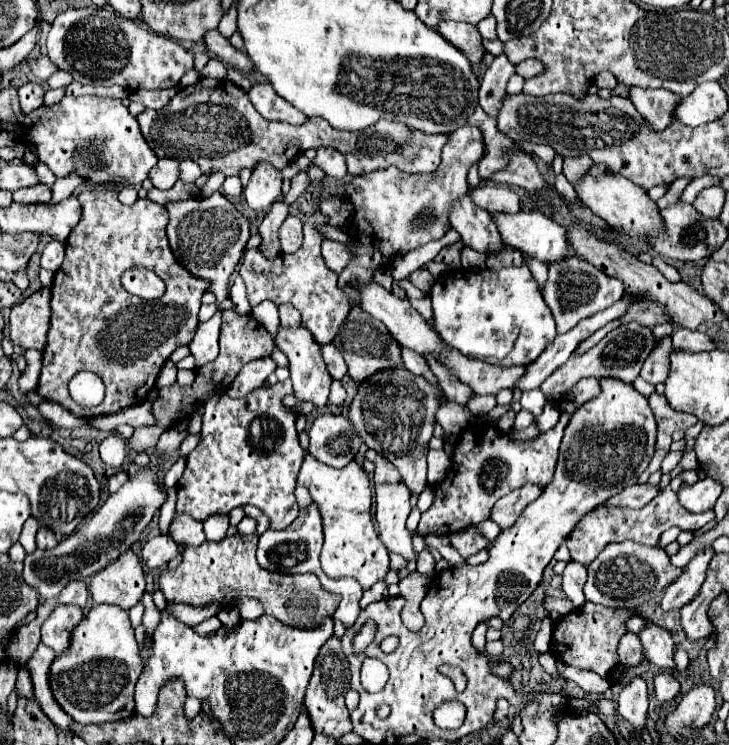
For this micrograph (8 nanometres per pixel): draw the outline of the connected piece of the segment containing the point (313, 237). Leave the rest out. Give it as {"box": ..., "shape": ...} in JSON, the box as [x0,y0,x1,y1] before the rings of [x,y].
{"box":[239,212,359,344],"shape":[[[315,212],[311,220],[303,224],[303,244],[293,254],[281,254],[275,260],[267,260],[259,248],[251,248],[245,252],[239,274],[245,280],[247,296],[251,306],[257,306],[263,300],[273,300],[277,306],[291,302],[303,318],[303,326],[313,334],[313,338],[319,344],[327,344],[335,338],[341,324],[347,318],[347,312],[351,308],[359,306],[359,292],[351,286],[341,288],[337,284],[337,274],[327,268],[323,256],[321,256],[321,240],[323,236],[315,230],[319,224],[327,222],[327,218],[321,212]]]}

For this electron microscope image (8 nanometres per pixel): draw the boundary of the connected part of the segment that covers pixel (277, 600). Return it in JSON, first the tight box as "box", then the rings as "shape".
{"box":[159,534,339,628],"shape":[[[257,534],[223,538],[219,542],[203,542],[197,548],[187,546],[183,560],[175,570],[163,570],[159,586],[167,602],[183,602],[191,606],[207,606],[219,602],[221,606],[235,606],[233,600],[255,598],[265,608],[265,614],[293,628],[317,628],[327,616],[333,616],[339,606],[339,596],[325,592],[315,574],[279,574],[259,566],[255,558]]]}

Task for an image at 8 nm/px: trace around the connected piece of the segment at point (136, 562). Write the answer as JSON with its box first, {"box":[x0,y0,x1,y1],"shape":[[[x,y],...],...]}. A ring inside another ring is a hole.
{"box":[89,548,145,610],"shape":[[[133,548],[91,578],[89,592],[95,604],[115,604],[123,610],[135,606],[145,592],[143,564]]]}

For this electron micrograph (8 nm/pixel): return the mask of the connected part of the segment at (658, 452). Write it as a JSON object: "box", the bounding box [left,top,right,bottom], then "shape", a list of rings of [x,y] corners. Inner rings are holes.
{"box":[641,392,697,480],"shape":[[[655,392],[649,396],[649,406],[657,418],[657,446],[655,446],[655,456],[649,464],[649,468],[645,470],[645,474],[641,474],[643,480],[649,478],[651,472],[659,470],[663,458],[669,454],[669,446],[671,446],[671,434],[675,430],[687,430],[689,426],[693,426],[697,422],[695,416],[691,416],[689,412],[675,412],[675,408],[671,408],[671,404],[667,404],[667,398],[661,392]]]}

